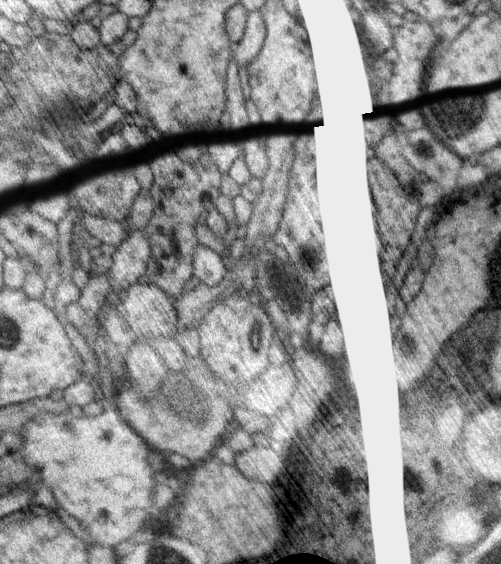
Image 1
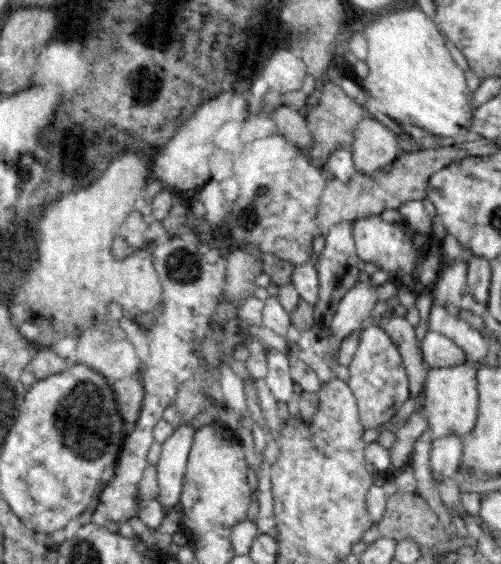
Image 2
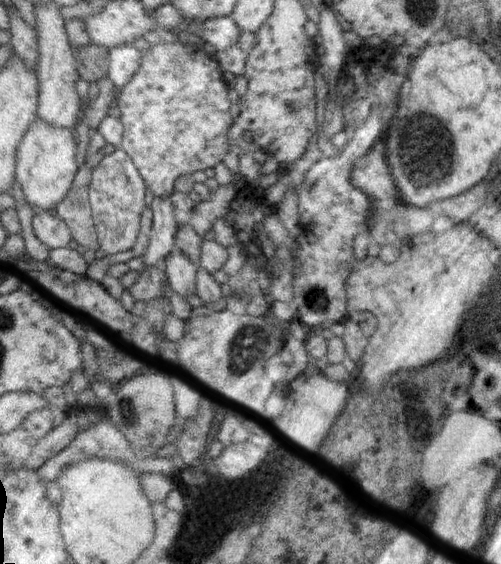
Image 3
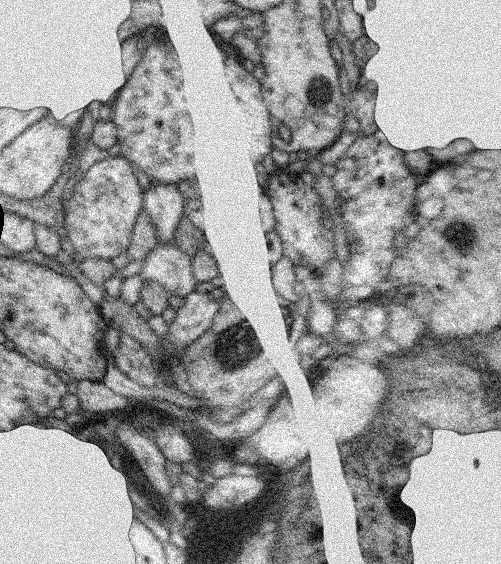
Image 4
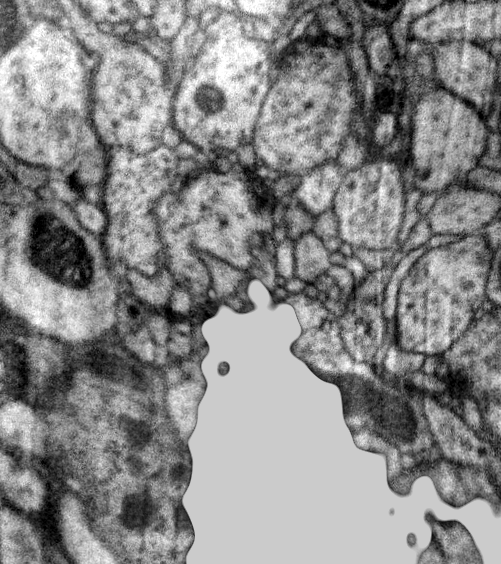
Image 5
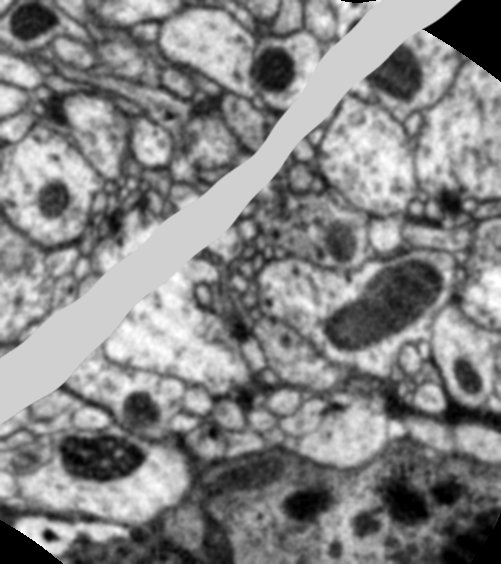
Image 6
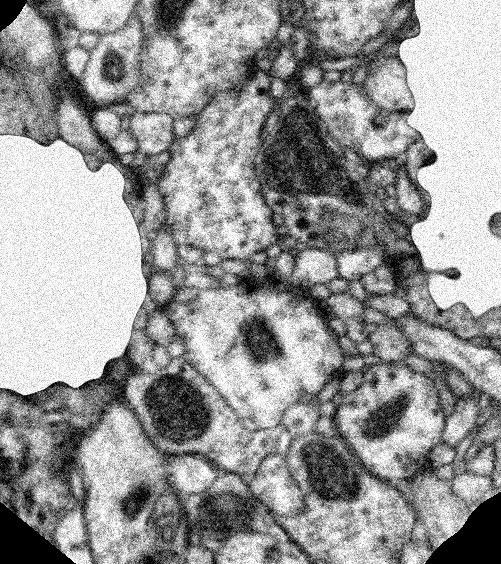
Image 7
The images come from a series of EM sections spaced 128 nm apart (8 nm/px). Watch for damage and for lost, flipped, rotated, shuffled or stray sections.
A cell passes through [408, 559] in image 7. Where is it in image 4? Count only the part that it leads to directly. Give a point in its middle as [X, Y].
[351, 18]

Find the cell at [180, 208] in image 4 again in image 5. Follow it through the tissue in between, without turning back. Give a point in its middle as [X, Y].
[316, 191]

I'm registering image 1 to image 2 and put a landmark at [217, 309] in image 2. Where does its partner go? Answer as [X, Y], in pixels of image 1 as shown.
[278, 211]

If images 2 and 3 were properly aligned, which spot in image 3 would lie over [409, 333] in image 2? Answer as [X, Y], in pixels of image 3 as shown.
[83, 248]

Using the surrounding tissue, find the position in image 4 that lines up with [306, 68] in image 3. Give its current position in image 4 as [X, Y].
[327, 52]

